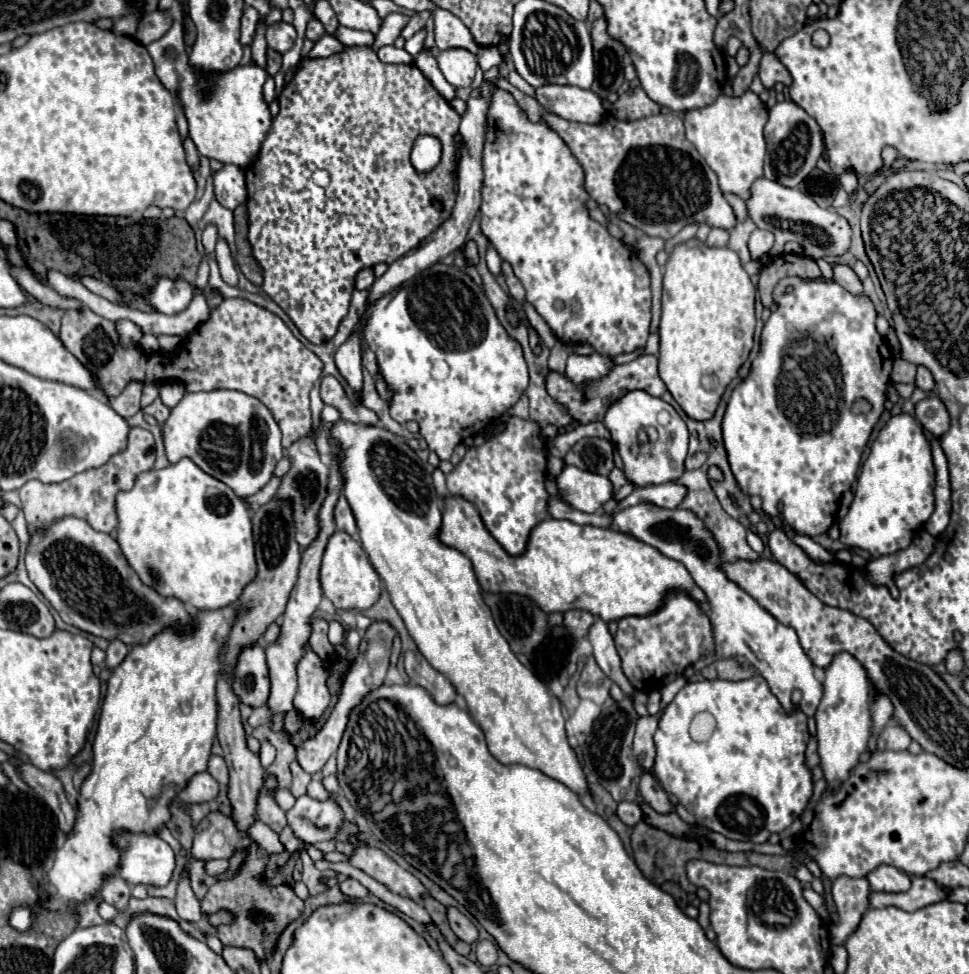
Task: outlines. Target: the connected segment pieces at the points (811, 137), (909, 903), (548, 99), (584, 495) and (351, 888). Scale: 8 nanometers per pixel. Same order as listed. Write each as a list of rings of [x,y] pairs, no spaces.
[[[778,102],[768,110],[768,124],[764,128],[766,138],[766,158],[764,158],[764,178],[778,182],[786,188],[798,188],[798,184],[814,170],[818,158],[824,152],[824,138],[818,122],[808,116],[794,102]]]
[[[916,876],[912,878],[912,886],[908,892],[898,894],[886,894],[886,892],[870,892],[868,902],[870,908],[884,908],[884,906],[896,906],[906,912],[914,912],[918,908],[924,908],[928,904],[940,902],[946,898],[946,890],[940,888],[934,880]]]
[[[540,86],[536,88],[536,100],[544,106],[546,112],[556,114],[564,120],[596,124],[606,114],[600,96],[576,86]]]
[[[566,466],[558,476],[558,488],[564,500],[580,512],[596,512],[614,496],[614,486],[606,476]]]
[[[346,878],[344,882],[340,882],[340,888],[346,896],[352,896],[352,898],[364,898],[368,894],[368,890],[354,878]]]

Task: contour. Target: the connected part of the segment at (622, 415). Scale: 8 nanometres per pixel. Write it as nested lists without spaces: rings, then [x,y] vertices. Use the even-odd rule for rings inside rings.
[[[642,390],[628,392],[624,398],[614,402],[606,416],[606,428],[612,432],[612,440],[624,462],[624,476],[636,488],[650,486],[650,484],[666,484],[676,480],[684,472],[684,458],[688,454],[688,428],[678,412],[664,402],[662,398],[654,398]],[[644,426],[654,426],[658,430],[658,440],[652,450],[640,450],[638,430]]]

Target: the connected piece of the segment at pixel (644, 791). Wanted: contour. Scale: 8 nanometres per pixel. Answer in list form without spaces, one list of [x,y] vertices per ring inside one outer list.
[[[644,770],[640,776],[640,794],[642,798],[660,814],[668,814],[674,810],[674,806],[670,804],[668,794],[662,790],[662,786],[654,780],[650,770]]]

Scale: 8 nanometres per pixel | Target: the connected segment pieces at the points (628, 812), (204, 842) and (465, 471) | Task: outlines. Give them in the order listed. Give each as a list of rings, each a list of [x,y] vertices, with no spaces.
[[[620,802],[618,808],[616,808],[616,814],[628,826],[634,826],[636,822],[642,820],[642,810],[636,802]]]
[[[216,810],[196,824],[190,856],[194,860],[232,858],[236,850],[248,850],[250,844],[252,838],[230,816]]]
[[[512,416],[502,432],[496,432],[482,446],[472,446],[462,462],[446,476],[450,496],[460,496],[476,506],[486,530],[510,554],[526,552],[532,528],[550,518],[546,480],[546,444],[540,436],[540,426],[534,420]]]

